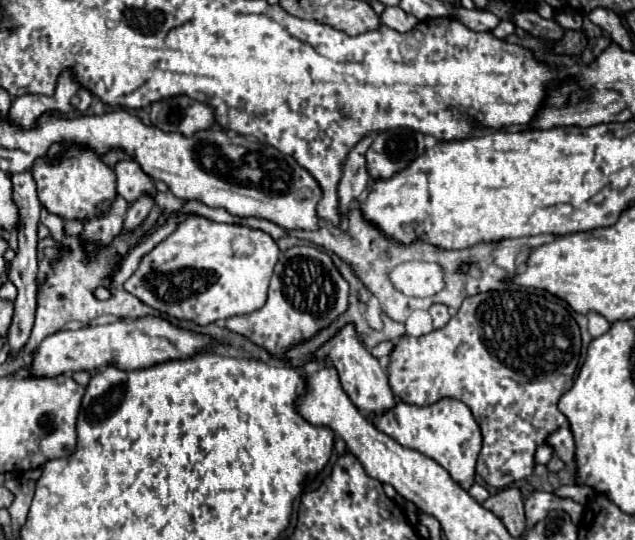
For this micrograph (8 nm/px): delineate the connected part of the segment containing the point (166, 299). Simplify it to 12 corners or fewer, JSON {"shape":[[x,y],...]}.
{"shape":[[199,215],[125,289],[207,325],[263,307],[271,235]]}

